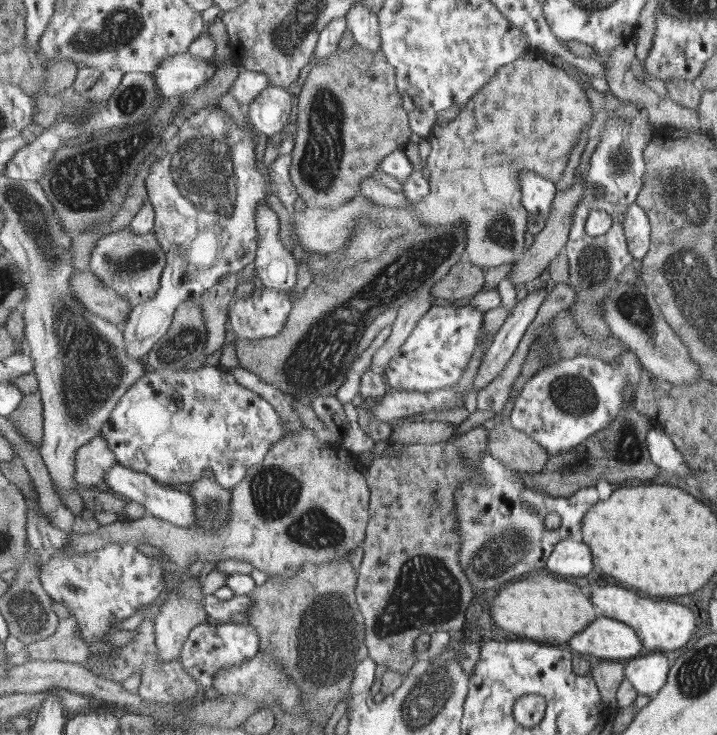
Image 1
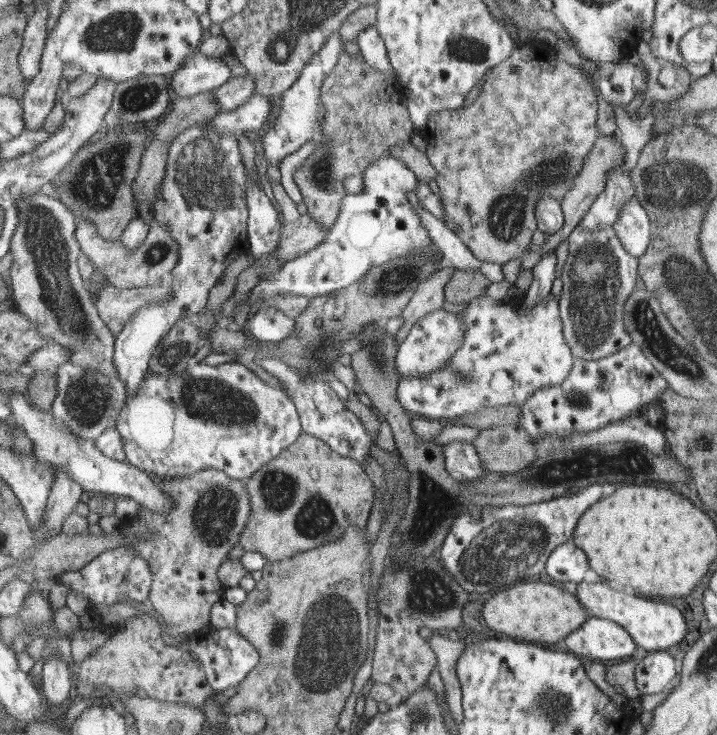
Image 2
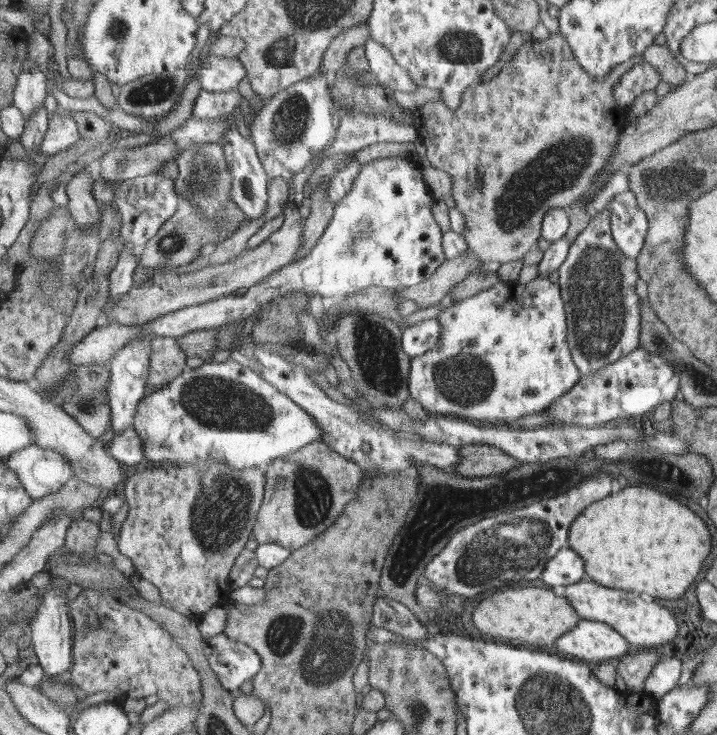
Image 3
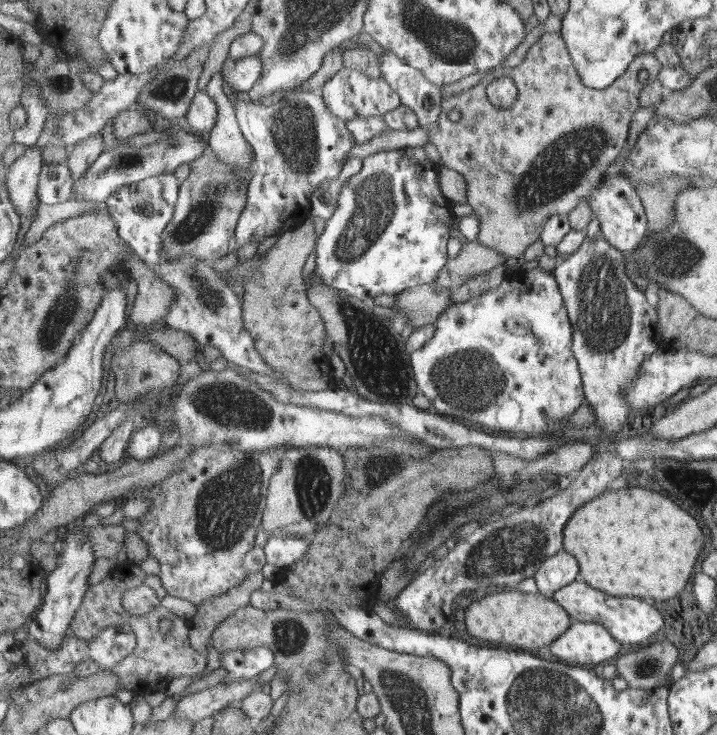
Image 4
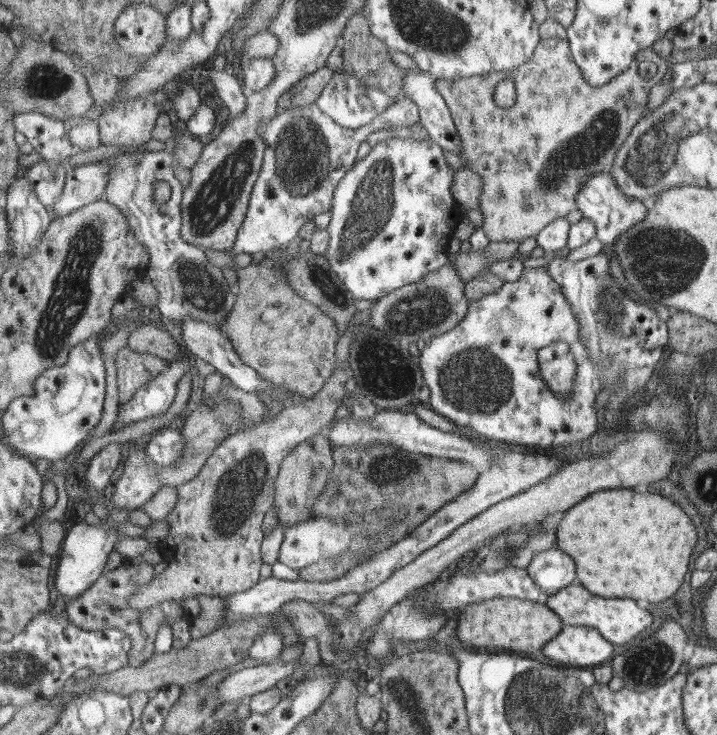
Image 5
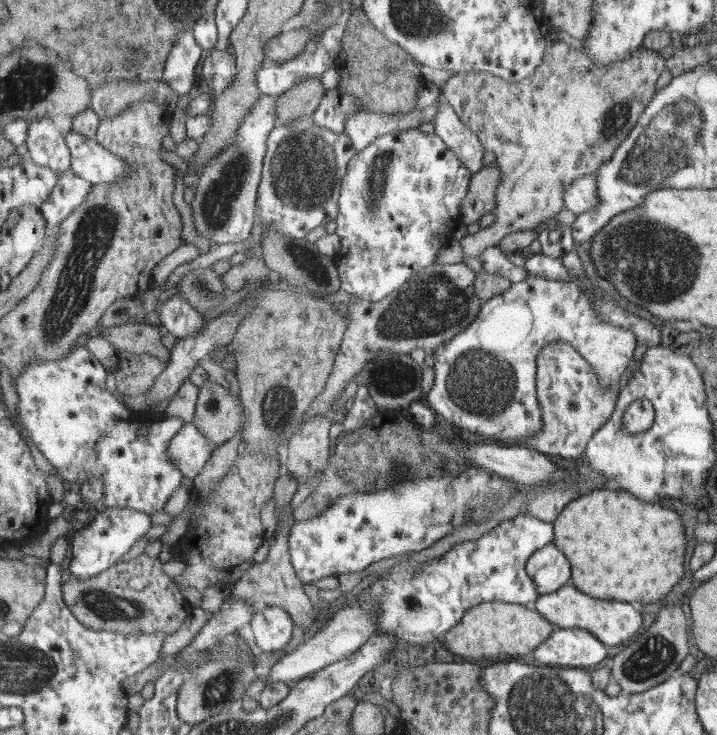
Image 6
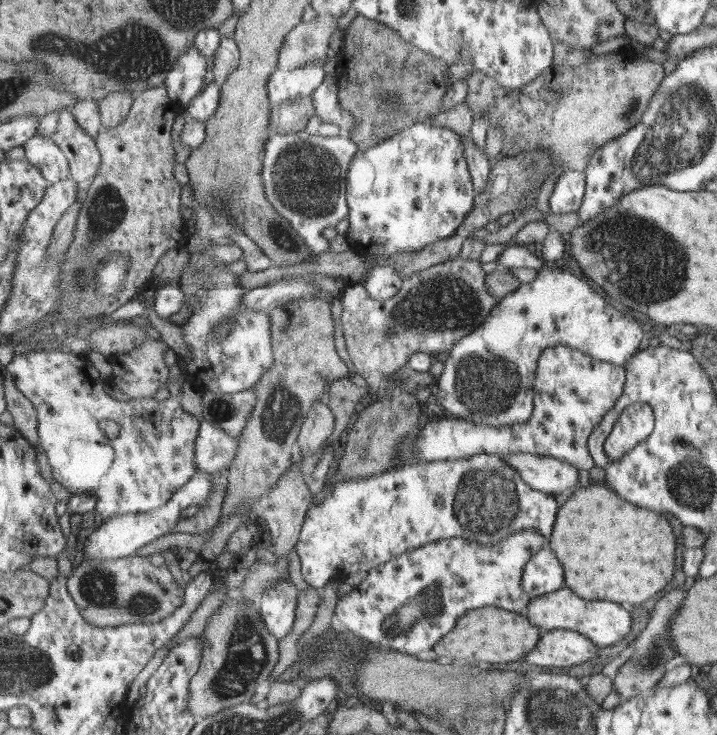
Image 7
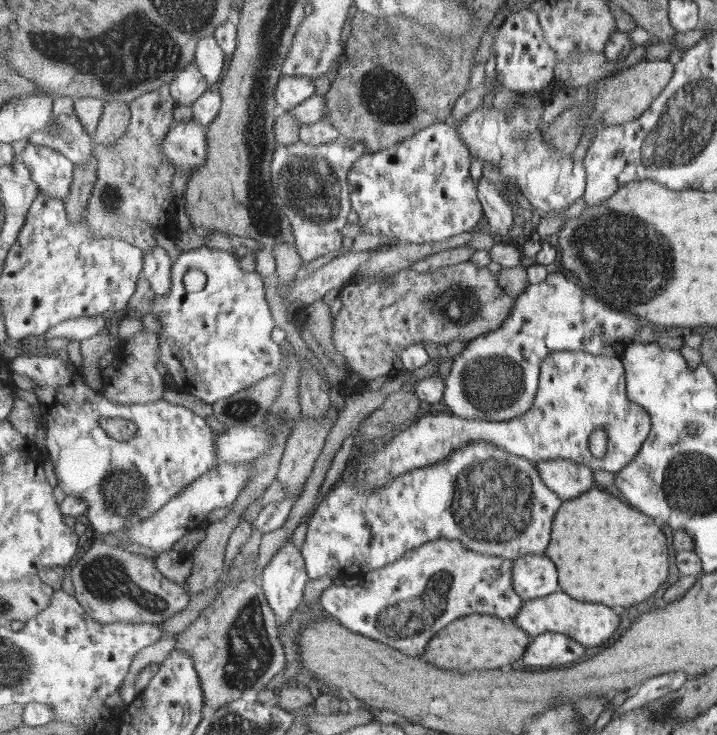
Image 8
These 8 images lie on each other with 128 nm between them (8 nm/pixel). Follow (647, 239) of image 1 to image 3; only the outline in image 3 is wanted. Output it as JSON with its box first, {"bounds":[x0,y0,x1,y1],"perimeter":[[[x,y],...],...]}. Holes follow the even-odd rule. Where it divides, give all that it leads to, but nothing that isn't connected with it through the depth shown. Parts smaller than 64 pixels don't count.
{"bounds":[607,189,649,259],"perimeter":[[[631,189],[615,194],[607,207],[611,209],[611,230],[615,242],[629,258],[637,259],[641,250],[645,248],[645,238],[649,230],[646,210],[638,203],[638,198]]]}

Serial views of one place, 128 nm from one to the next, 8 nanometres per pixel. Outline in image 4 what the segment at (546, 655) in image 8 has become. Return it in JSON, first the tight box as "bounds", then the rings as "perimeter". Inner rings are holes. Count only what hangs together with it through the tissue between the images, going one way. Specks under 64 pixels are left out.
{"bounds":[550,621,624,664],"perimeter":[[[574,621],[565,634],[552,642],[550,650],[567,662],[599,664],[619,656],[623,648],[624,644],[605,625]]]}

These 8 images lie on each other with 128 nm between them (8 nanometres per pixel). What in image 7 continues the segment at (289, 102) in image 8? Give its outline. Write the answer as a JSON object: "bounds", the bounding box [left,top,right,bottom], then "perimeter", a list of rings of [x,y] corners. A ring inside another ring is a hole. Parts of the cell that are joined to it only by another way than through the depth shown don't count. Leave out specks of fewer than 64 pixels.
{"bounds":[267,59,326,106],"perimeter":[[[315,59],[292,71],[275,69],[267,85],[271,103],[275,106],[280,102],[313,95],[326,77],[325,64],[325,59]]]}

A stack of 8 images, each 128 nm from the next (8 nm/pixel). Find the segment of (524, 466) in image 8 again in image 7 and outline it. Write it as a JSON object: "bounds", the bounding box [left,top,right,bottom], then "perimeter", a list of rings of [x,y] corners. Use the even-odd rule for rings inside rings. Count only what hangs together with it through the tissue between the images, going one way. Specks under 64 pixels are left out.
{"bounds":[296,452,562,588],"perimeter":[[[483,452],[457,461],[417,461],[412,465],[405,465],[403,468],[387,472],[387,474],[379,474],[365,481],[359,480],[337,484],[331,490],[331,494],[329,494],[329,498],[325,502],[313,503],[306,512],[304,527],[296,544],[296,552],[300,557],[301,573],[305,582],[313,587],[323,588],[327,582],[338,578],[343,579],[348,574],[355,574],[355,572],[361,572],[361,570],[369,573],[376,566],[385,564],[406,552],[422,548],[429,542],[461,537],[461,534],[465,534],[465,528],[459,522],[459,517],[457,517],[457,512],[455,512],[455,502],[457,502],[457,494],[459,494],[461,482],[471,472],[481,472],[481,474],[497,472],[505,480],[515,482],[515,490],[519,492],[519,513],[509,523],[509,526],[499,528],[499,534],[491,536],[491,534],[485,532],[485,534],[477,534],[477,538],[487,538],[489,536],[489,538],[493,538],[493,543],[499,543],[499,541],[509,537],[515,531],[539,529],[541,533],[547,536],[547,545],[549,546],[549,538],[553,534],[553,524],[555,524],[555,518],[559,514],[562,502],[557,500],[555,496],[531,488],[506,463],[499,454],[485,454]]]}

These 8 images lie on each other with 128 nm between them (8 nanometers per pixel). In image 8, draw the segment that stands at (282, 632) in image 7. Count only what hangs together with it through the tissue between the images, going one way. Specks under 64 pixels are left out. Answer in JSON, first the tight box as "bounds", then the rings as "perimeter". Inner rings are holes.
{"bounds":[261,540,310,626],"perimeter":[[[287,540],[285,546],[275,554],[275,558],[269,562],[261,575],[261,583],[263,590],[273,608],[280,626],[289,624],[289,620],[293,618],[293,614],[297,612],[297,608],[301,608],[303,604],[305,589],[310,580],[307,574],[307,564],[303,558],[303,550],[298,550],[292,543]]]}

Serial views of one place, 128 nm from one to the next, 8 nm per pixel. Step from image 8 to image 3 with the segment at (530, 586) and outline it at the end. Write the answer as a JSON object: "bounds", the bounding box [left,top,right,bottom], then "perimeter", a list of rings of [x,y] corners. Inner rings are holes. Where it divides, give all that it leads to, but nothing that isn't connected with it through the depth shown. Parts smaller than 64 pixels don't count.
{"bounds":[541,546,587,591],"perimeter":[[[570,546],[563,547],[547,562],[541,578],[548,588],[561,591],[569,585],[587,579],[585,560]]]}

